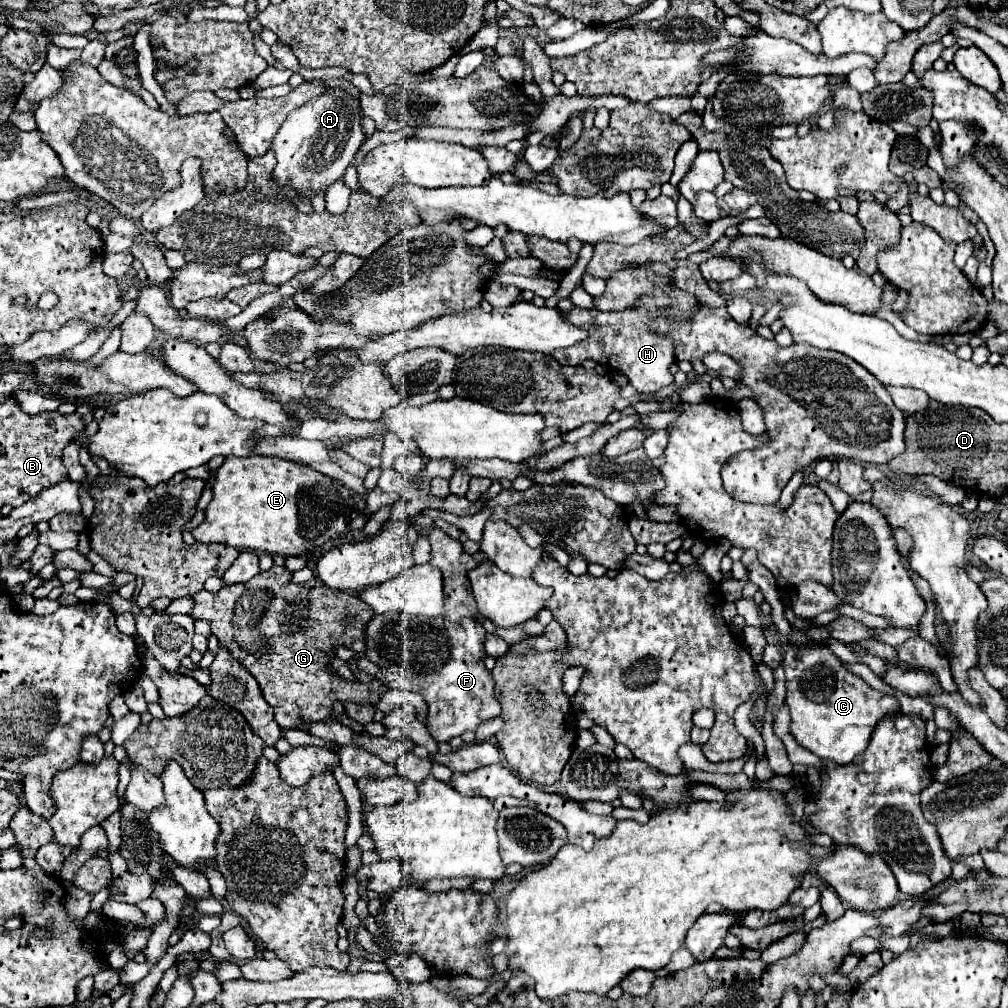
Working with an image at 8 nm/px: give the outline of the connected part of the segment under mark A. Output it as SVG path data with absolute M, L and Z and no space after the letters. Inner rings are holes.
M330 88L322 96L316 96L316 98L308 100L304 106L296 108L286 118L286 122L280 126L278 134L274 136L272 150L276 154L276 166L274 166L274 172L272 172L272 180L274 180L276 194L266 196L266 202L286 202L286 204L298 206L300 198L310 202L314 194L324 194L330 184L334 184L338 178L342 178L342 172L348 168L348 164L356 156L364 138L366 136L364 136L364 130L360 126L360 104L350 94L346 94L340 88ZM286 188L292 188L298 196L296 198L284 196Z

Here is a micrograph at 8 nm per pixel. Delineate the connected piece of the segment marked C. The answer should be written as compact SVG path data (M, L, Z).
M786 644L784 670L786 670L786 706L790 708L790 716L792 716L790 734L796 738L800 746L808 748L818 758L826 758L826 760L832 758L836 764L850 764L858 754L866 750L876 722L884 714L898 710L898 702L892 696L880 694L878 690L870 688L862 678L848 672L828 648L812 648L812 650L804 650L802 654L796 654L796 650Z

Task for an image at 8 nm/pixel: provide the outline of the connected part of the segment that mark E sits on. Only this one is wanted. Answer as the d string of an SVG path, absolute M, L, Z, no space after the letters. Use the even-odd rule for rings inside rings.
M228 456L216 472L212 492L214 498L206 508L206 520L194 528L194 538L198 542L224 542L234 548L250 548L256 552L280 556L302 556L314 546L322 546L346 536L350 530L350 514L356 510L352 500L342 500L342 496L352 496L344 484L338 484L330 476L316 472L310 466L274 456Z

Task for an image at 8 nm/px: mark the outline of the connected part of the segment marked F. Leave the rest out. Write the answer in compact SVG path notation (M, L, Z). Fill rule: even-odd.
M432 528L428 538L432 544L430 562L438 566L444 576L444 616L374 616L366 628L366 656L382 668L382 680L390 682L388 686L398 686L398 690L404 690L406 686L424 696L428 704L428 732L434 740L448 742L454 736L462 736L468 730L476 730L482 722L496 718L500 714L500 704L494 696L494 680L484 668L486 630L480 624L480 612L470 592L468 572L476 566L476 560L462 550L458 540L452 540L438 528Z

